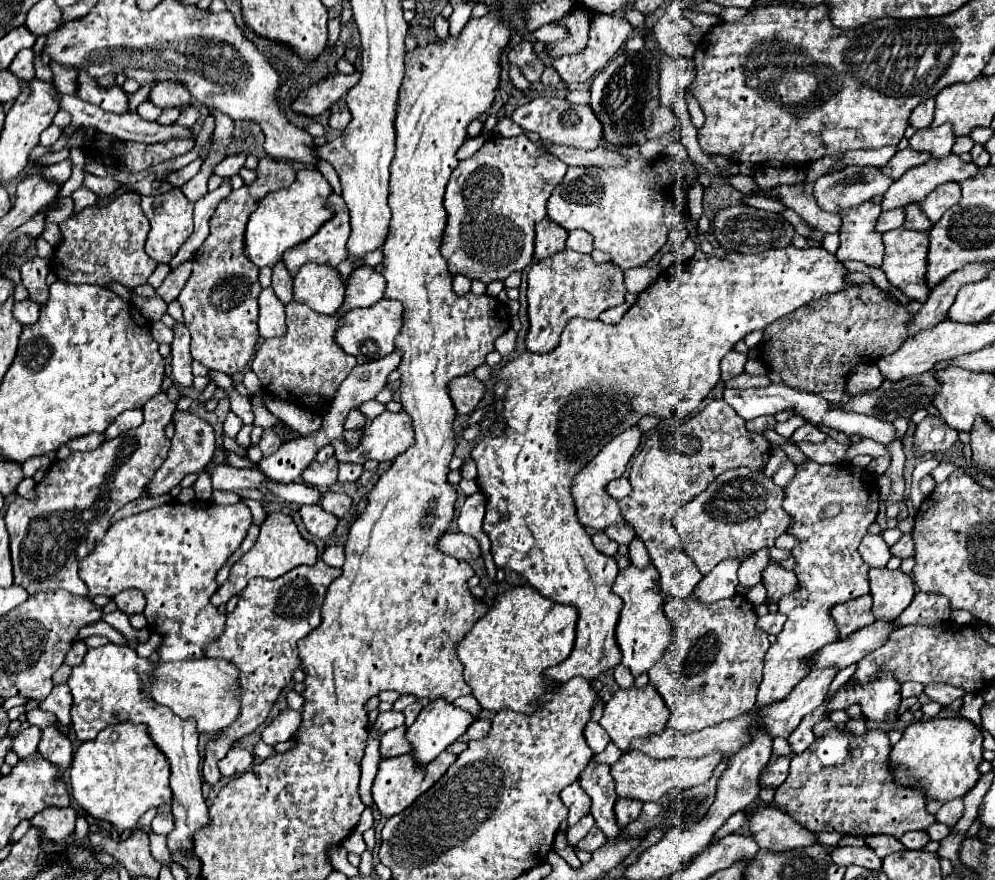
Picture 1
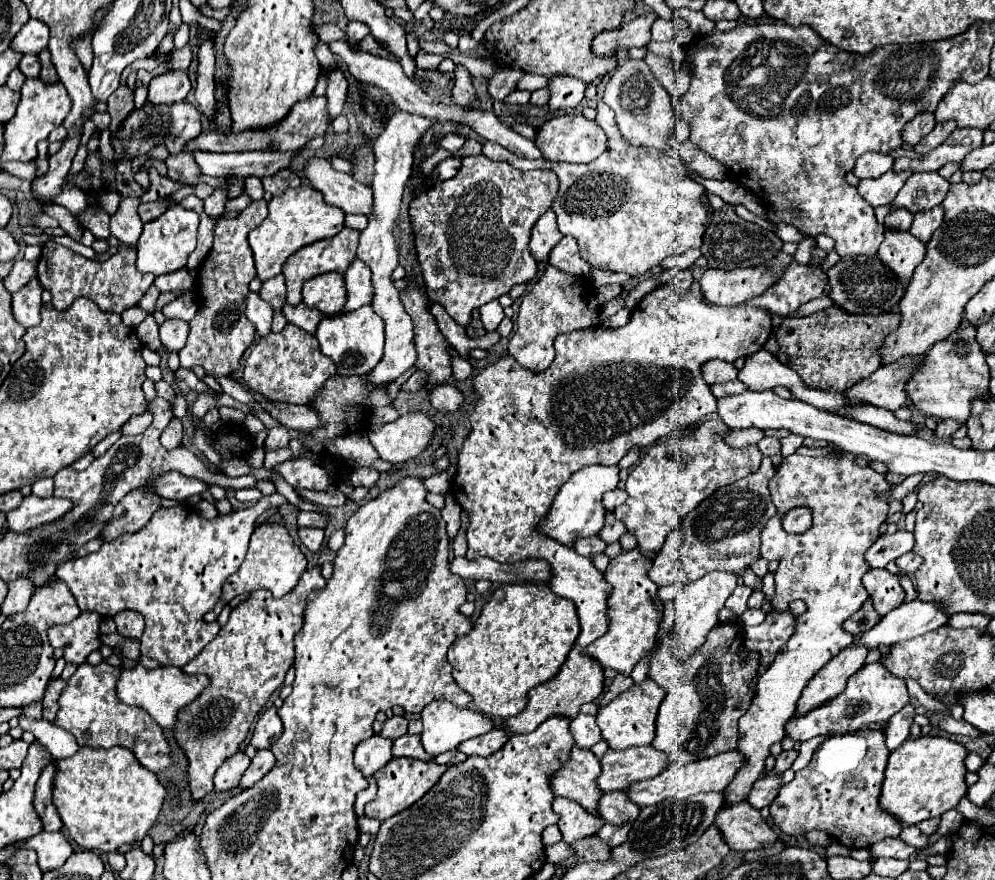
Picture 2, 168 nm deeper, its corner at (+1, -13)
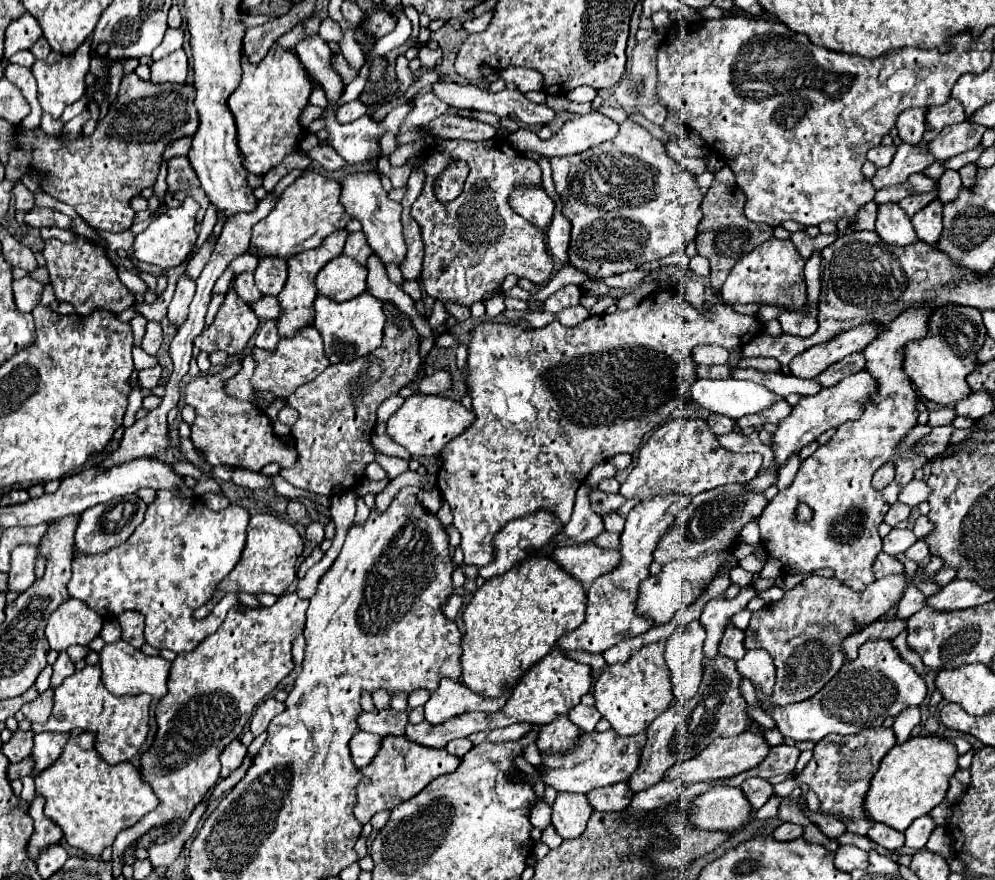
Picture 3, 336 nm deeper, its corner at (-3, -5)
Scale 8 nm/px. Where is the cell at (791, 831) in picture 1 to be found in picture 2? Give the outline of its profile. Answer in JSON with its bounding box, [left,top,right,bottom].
[713,800,777,852]

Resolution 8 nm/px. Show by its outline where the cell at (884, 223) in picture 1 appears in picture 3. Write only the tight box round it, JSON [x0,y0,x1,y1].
[899,194,937,216]

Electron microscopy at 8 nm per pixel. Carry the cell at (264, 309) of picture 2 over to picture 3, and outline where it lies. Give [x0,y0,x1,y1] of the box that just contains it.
[235,272,263,304]

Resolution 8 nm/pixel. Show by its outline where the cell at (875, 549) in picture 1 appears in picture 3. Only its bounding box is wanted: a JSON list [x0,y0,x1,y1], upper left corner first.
[883,528,917,556]

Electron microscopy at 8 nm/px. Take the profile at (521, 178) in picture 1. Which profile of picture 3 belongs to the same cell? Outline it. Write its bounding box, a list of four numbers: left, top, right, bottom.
[411,140,553,306]

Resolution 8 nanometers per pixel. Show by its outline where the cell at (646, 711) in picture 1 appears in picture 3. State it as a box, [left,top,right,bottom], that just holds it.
[593,640,673,736]

